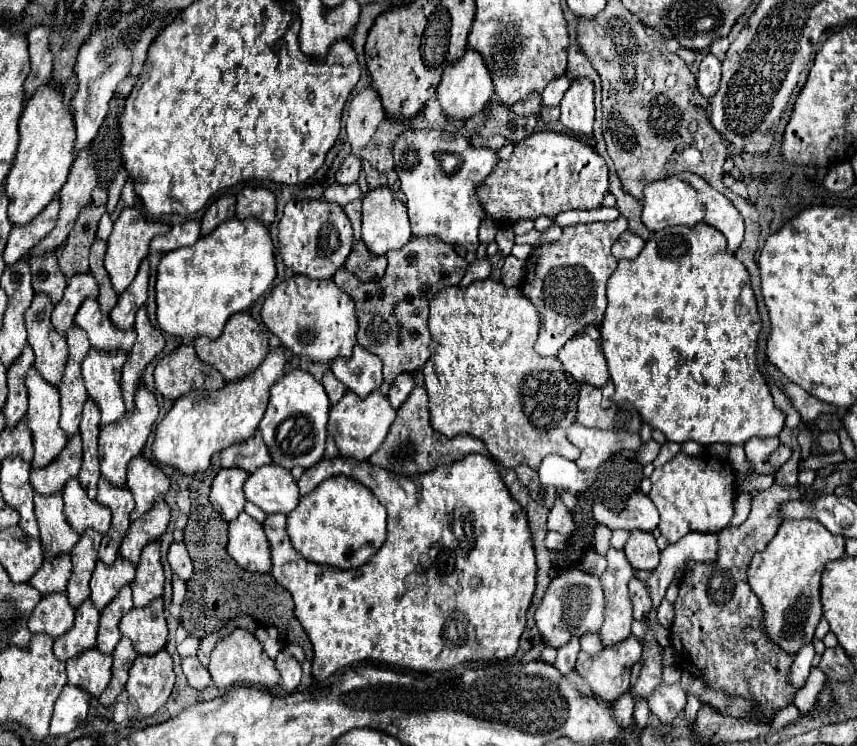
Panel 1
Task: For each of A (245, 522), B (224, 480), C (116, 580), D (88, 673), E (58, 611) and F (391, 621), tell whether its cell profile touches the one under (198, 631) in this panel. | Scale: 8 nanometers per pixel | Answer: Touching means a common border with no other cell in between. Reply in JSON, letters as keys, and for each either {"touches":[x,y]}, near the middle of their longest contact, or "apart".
{"A":{"touches":[235,561]},"B":{"touches":[210,500]},"C":"apart","D":"apart","E":"apart","F":{"touches":[294,613]}}

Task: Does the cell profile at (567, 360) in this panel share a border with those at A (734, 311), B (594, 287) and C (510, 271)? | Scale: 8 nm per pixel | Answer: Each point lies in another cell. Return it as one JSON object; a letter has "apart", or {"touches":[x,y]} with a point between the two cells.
{"A":{"touches":[603,352]},"B":{"touches":[574,336]},"C":"apart"}

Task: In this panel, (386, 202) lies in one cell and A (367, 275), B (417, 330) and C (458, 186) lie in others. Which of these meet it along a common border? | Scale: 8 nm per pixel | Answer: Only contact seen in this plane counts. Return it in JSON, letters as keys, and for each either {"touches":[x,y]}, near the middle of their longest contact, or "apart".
{"A":{"touches":[369,251]},"B":{"touches":[400,248]},"C":{"touches":[408,218]}}

